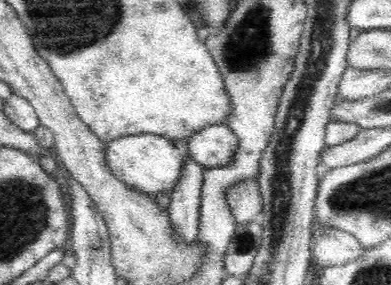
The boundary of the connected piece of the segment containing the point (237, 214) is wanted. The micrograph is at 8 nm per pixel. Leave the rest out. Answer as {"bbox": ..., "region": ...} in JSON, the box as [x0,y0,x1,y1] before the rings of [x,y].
{"bbox":[227,179,263,226],"region":[[[252,179],[237,183],[229,189],[227,203],[238,226],[261,220],[263,201],[260,188],[257,180]]]}

